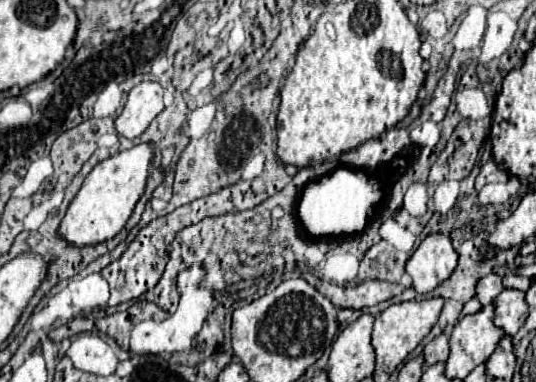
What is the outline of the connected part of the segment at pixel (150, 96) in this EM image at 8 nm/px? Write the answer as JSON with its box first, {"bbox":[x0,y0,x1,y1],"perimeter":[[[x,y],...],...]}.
{"bbox":[114,80,164,138],"perimeter":[[[144,80],[128,92],[122,114],[114,120],[116,132],[124,138],[138,138],[148,124],[164,110],[164,88],[158,82]]]}

